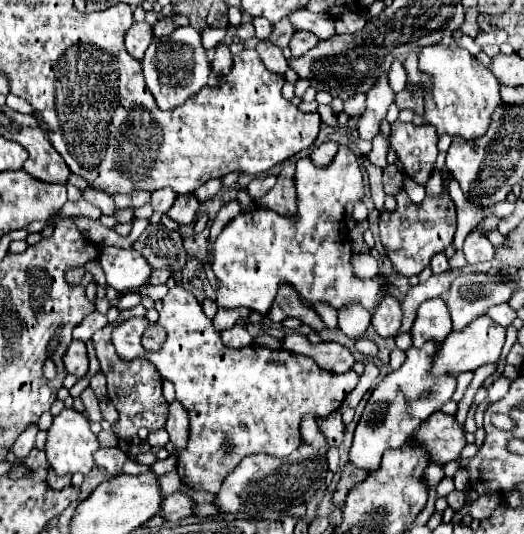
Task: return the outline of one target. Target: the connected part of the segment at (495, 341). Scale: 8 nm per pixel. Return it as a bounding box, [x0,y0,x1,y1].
[430,316,506,378]

